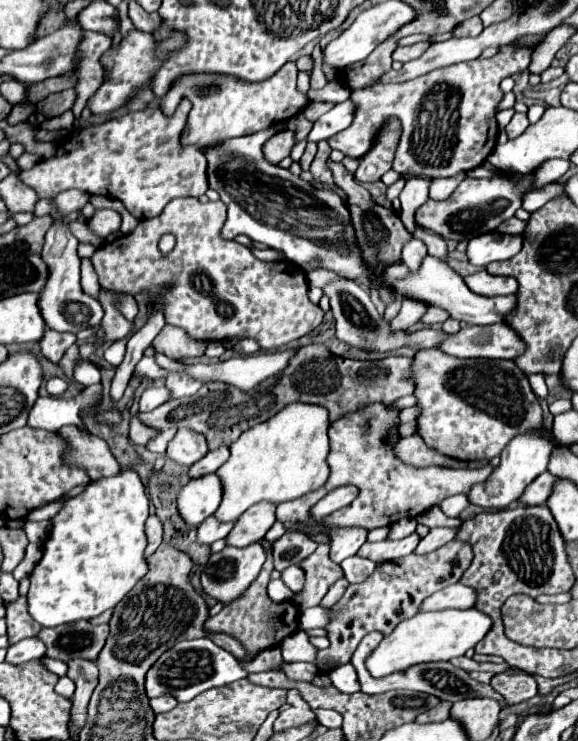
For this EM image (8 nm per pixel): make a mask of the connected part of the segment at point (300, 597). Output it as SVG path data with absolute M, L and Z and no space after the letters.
M319 544L317 550L301 562L301 568L307 576L303 588L307 593L296 594L292 600L302 610L318 606L323 600L323 594L327 594L329 586L333 586L333 582L345 576L341 572L341 566L329 558L329 544Z

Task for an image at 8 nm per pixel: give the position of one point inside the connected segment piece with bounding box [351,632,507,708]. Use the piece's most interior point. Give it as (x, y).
(442, 679)

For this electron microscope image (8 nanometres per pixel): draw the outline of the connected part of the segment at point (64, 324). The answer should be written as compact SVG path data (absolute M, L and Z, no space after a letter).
M53 224L45 236L45 246L41 252L43 262L49 266L49 278L45 290L39 294L39 310L45 324L57 332L73 332L87 326L99 326L103 308L97 298L89 296L81 288L80 266L81 260L77 256L77 238L69 232L67 224Z

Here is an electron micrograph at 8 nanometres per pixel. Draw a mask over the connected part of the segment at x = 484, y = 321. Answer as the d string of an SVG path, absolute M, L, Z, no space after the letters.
M427 256L419 268L419 272L409 272L407 266L401 264L393 264L385 270L383 278L397 290L397 294L401 296L409 296L409 298L417 298L423 300L431 306L441 306L449 312L451 318L463 322L463 324L481 324L481 326L489 326L493 322L505 322L507 314L511 314L517 308L517 296L509 294L509 296L493 296L493 298L485 298L481 294L473 294L473 290L469 290L469 286L465 286L465 280L455 274L447 264L439 262L433 256Z

